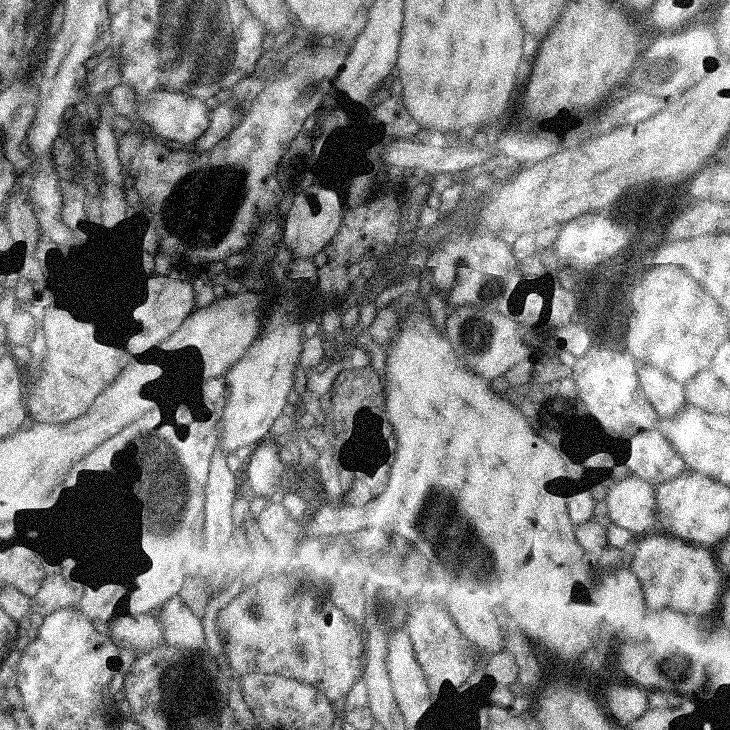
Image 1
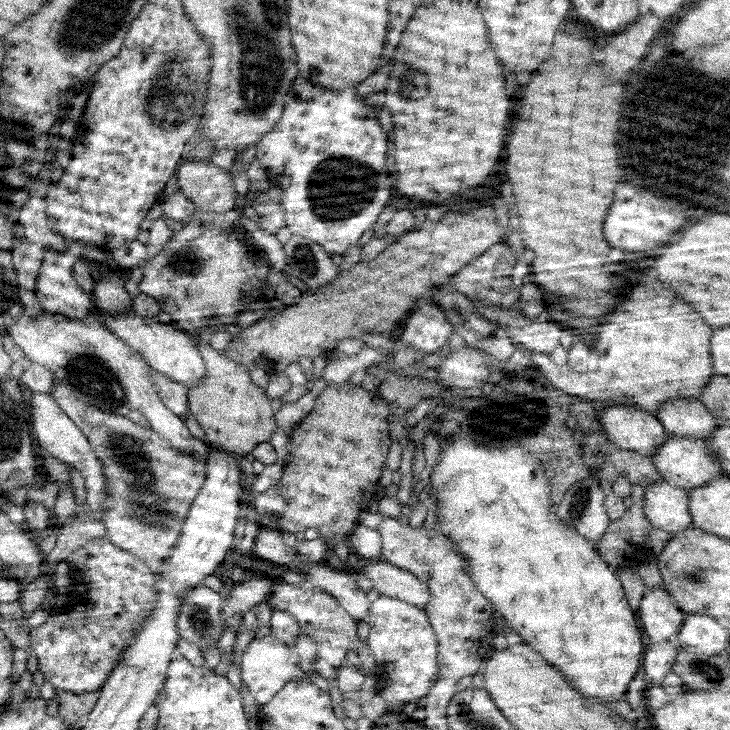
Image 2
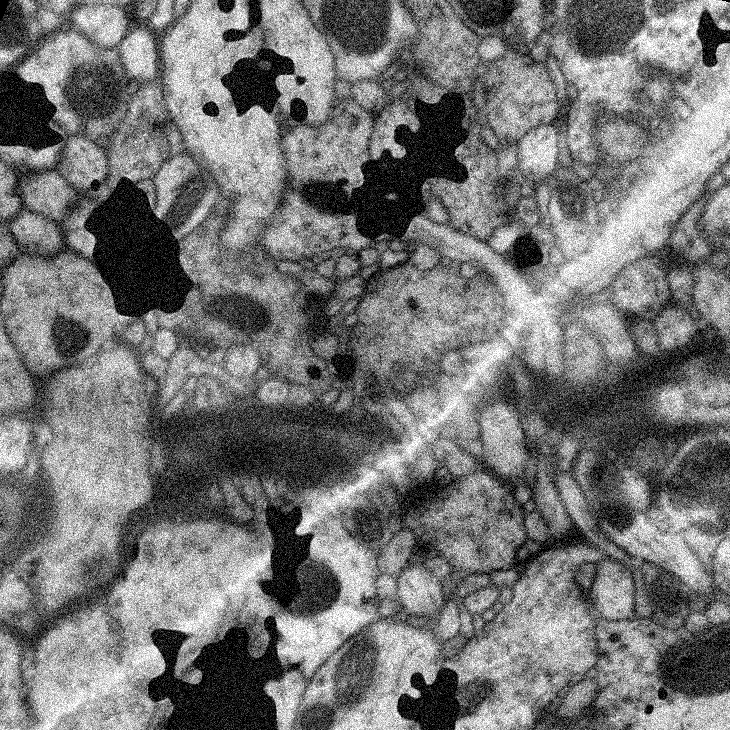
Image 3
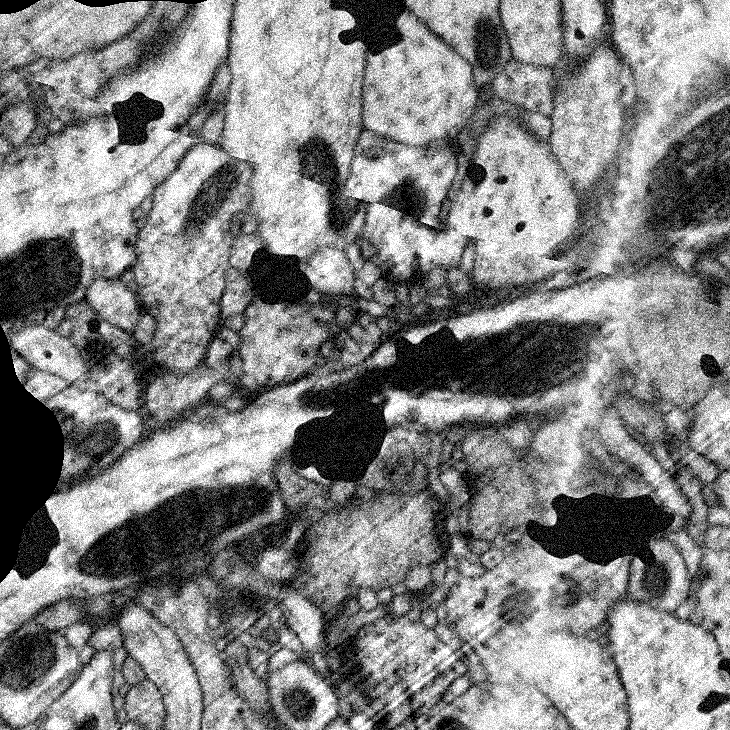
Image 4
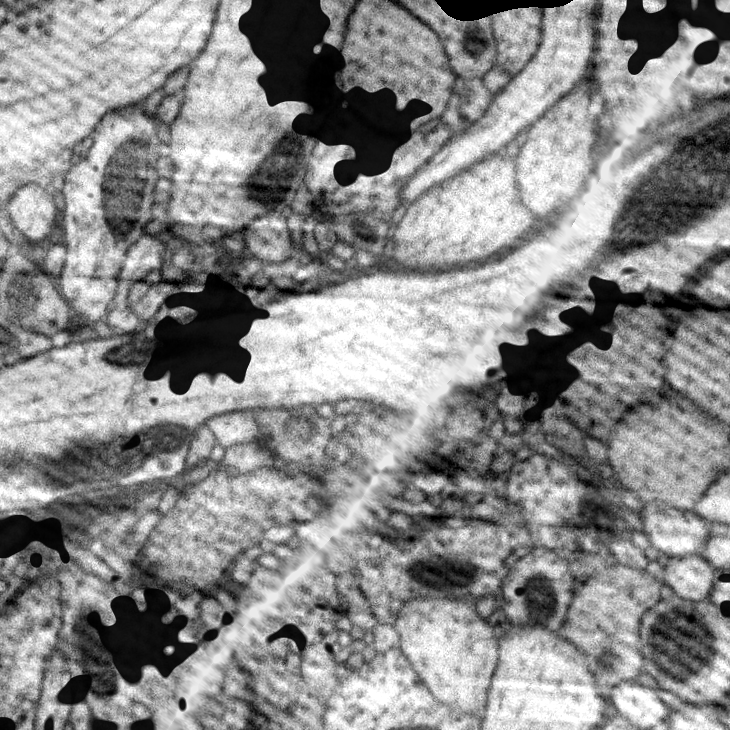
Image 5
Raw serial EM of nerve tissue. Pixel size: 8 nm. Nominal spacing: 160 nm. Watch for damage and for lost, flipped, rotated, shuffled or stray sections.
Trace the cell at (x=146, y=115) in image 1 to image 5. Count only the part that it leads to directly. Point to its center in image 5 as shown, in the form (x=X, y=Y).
(x=268, y=239)

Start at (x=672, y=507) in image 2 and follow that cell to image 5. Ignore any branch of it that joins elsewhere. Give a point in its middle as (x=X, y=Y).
(x=690, y=577)

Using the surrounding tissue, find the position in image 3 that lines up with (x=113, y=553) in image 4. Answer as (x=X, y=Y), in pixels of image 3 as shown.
(x=707, y=370)

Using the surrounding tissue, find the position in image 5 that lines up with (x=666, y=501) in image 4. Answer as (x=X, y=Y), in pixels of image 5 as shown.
(x=562, y=497)

